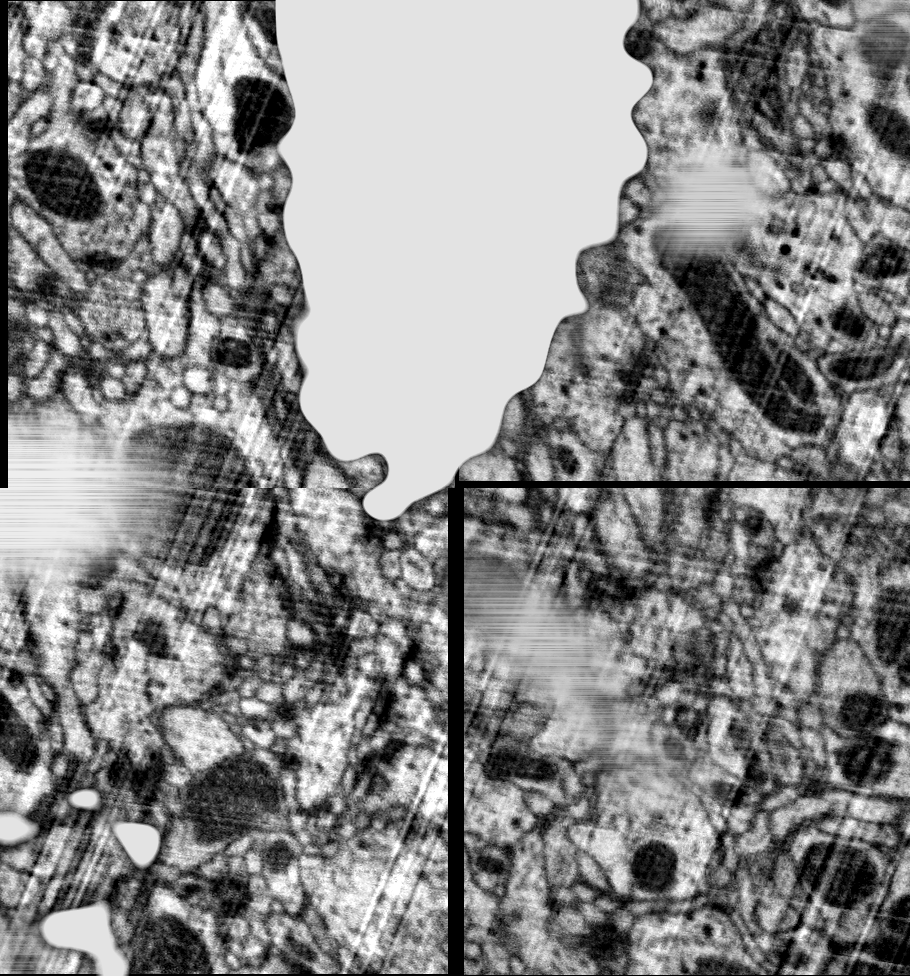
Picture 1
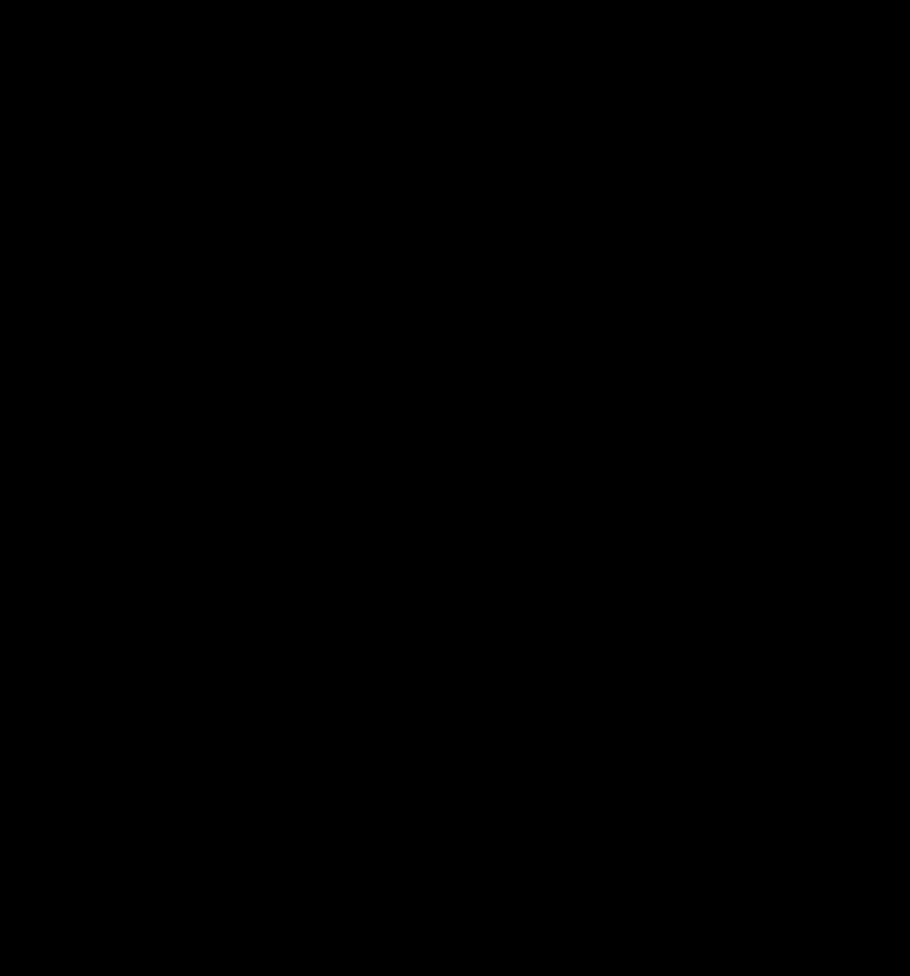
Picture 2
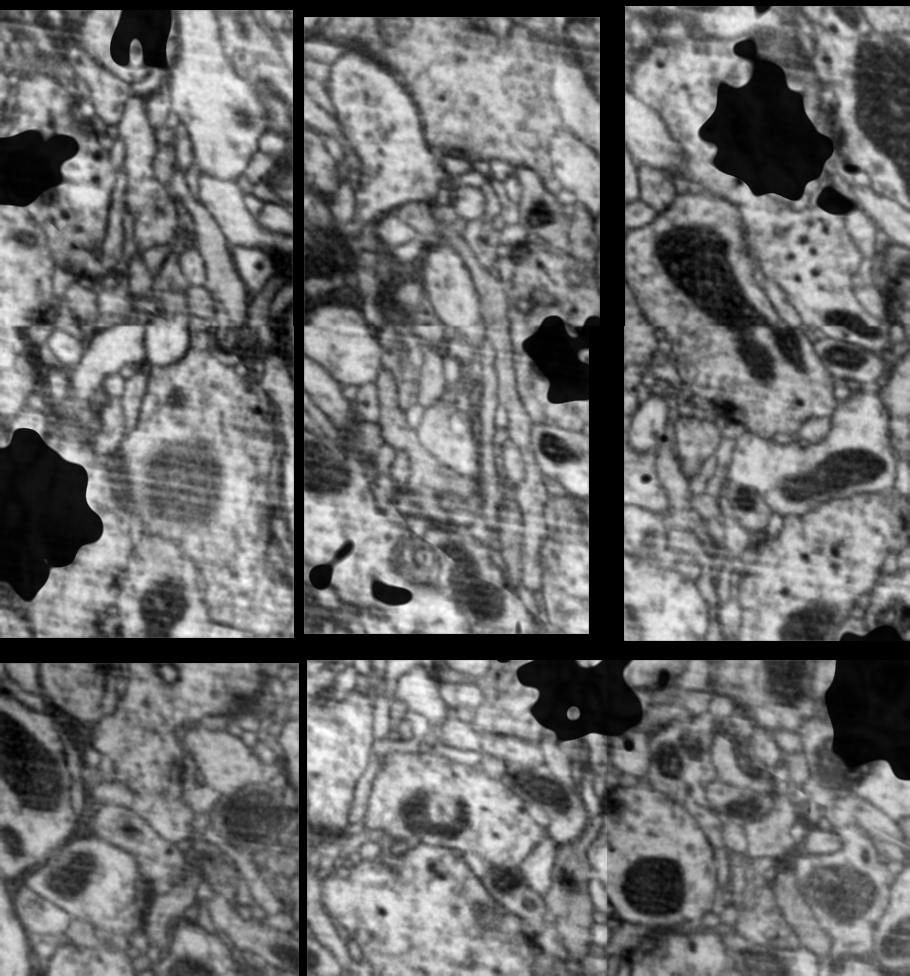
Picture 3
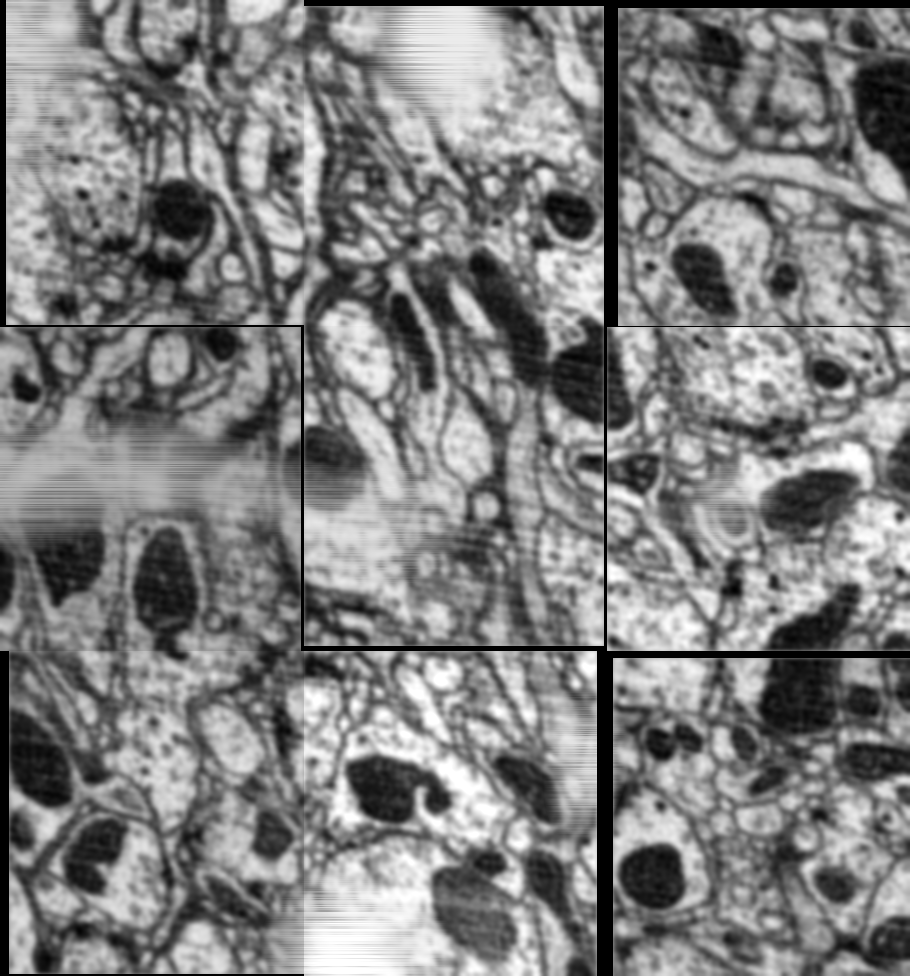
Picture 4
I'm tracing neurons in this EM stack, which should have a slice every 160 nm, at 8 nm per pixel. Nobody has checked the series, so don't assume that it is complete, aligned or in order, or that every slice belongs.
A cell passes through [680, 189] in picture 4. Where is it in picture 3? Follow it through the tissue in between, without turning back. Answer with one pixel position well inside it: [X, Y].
[657, 190]

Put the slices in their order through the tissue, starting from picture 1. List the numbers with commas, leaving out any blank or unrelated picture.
1, 3, 4

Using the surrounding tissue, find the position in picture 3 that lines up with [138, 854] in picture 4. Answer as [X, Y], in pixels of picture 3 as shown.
[135, 877]

